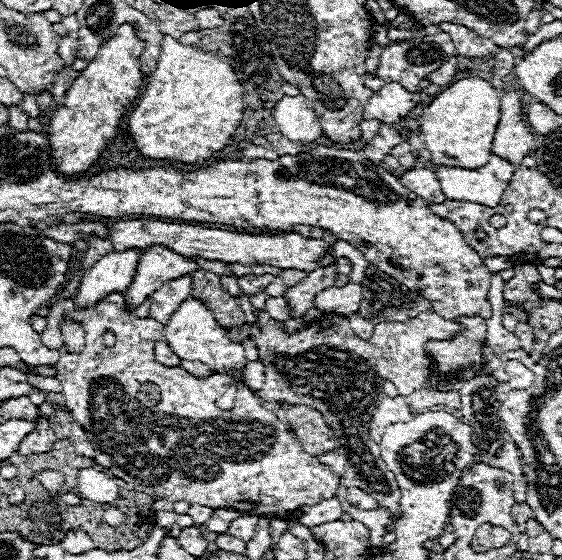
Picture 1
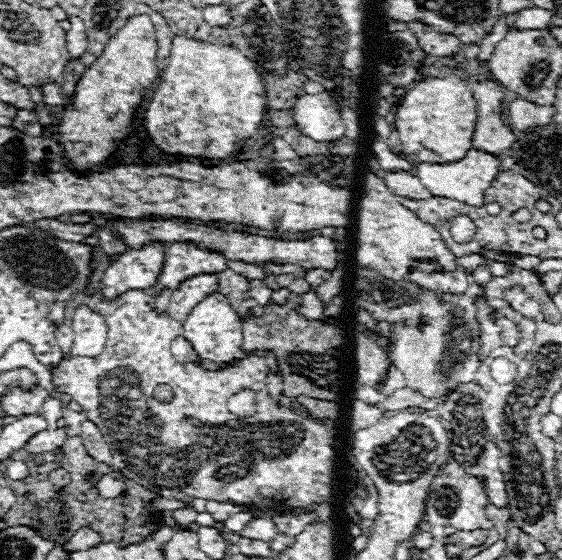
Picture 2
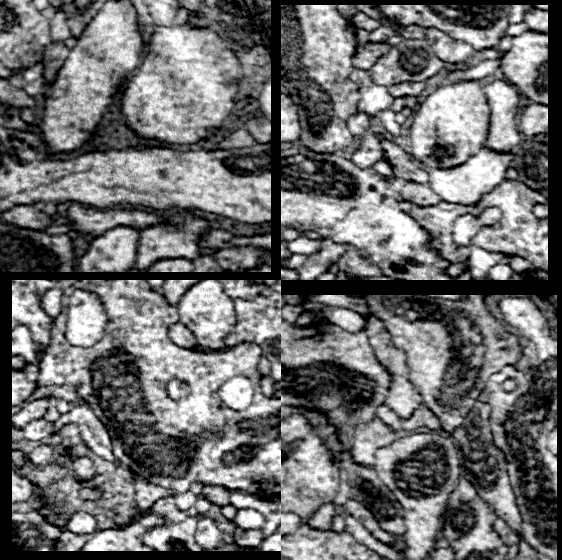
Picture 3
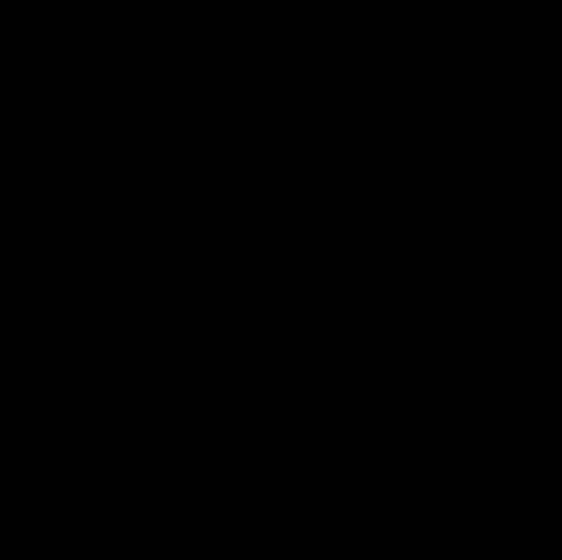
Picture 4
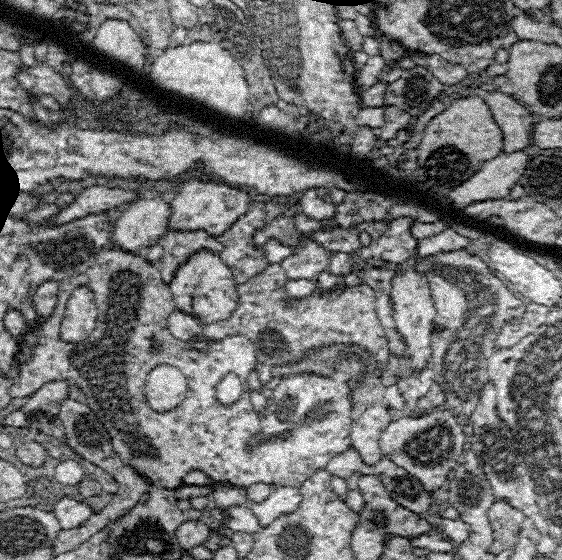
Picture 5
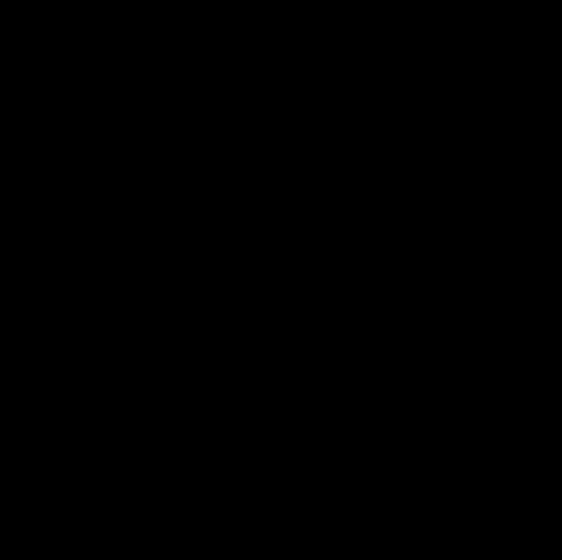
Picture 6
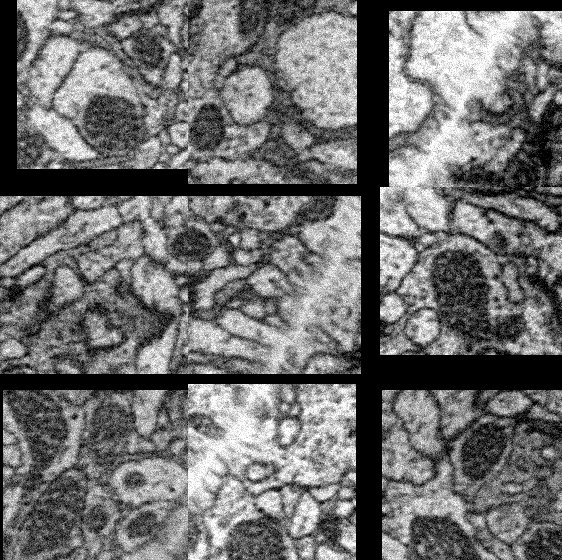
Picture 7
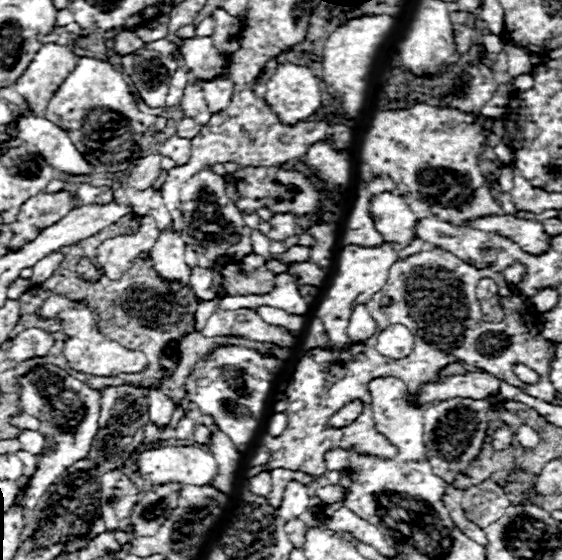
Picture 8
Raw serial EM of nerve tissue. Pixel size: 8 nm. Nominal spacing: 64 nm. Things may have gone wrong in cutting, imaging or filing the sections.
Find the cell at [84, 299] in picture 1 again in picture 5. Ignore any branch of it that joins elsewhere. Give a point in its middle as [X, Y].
[142, 225]

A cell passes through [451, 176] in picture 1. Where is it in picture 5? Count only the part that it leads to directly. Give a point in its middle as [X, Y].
[499, 175]

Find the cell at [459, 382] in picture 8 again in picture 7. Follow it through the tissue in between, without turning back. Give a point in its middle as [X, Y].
[509, 404]

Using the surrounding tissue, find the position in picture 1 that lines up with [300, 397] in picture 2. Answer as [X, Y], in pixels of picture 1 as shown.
[278, 396]

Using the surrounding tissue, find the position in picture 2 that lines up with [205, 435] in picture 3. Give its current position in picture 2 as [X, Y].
[210, 445]

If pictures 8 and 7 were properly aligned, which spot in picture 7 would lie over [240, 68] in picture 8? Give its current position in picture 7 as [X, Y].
[197, 62]

